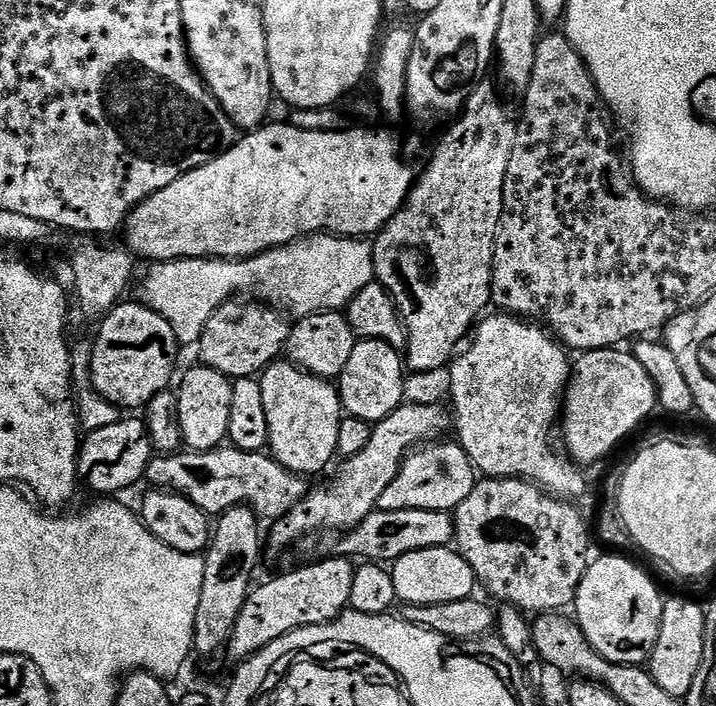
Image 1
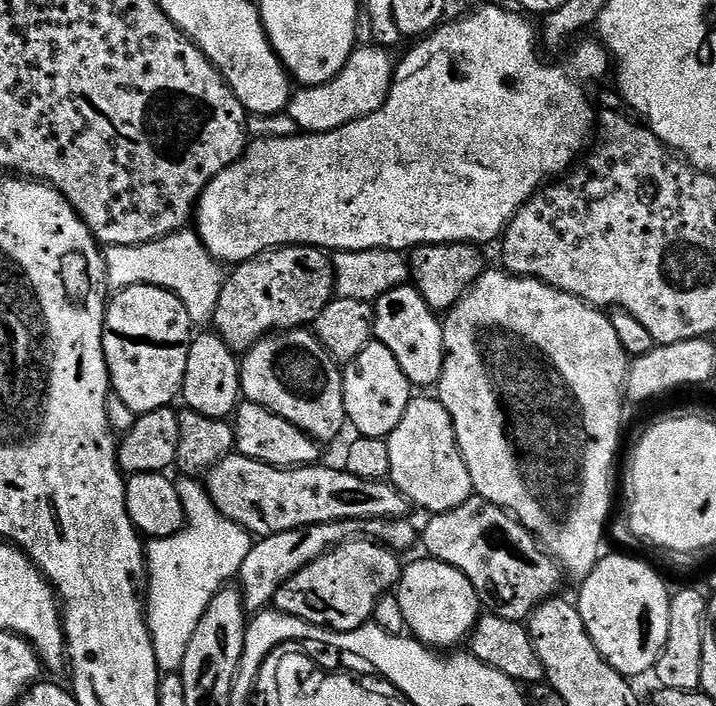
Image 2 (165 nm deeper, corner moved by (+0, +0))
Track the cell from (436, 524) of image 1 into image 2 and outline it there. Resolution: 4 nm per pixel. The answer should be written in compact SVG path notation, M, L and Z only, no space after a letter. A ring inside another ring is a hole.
M411 519L402 520L339 520L338 522L322 522L305 528L286 530L282 534L274 534L257 539L252 549L242 562L238 575L238 587L244 595L244 611L248 614L263 612L275 601L278 590L298 570L310 566L318 558L322 558L333 548L345 544L347 540L359 537L360 528L364 528L363 535L367 539L383 544L385 548L392 549L397 554L404 554L407 548L417 547L418 528L411 524Z

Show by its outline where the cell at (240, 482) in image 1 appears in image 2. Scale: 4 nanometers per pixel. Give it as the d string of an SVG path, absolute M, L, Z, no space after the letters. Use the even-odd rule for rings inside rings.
M233 454L206 473L206 487L213 506L256 538L322 522L402 520L410 511L408 500L388 480L363 480L343 467L327 468L324 462L302 468L275 468Z

